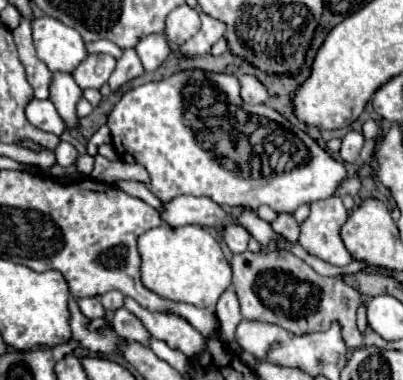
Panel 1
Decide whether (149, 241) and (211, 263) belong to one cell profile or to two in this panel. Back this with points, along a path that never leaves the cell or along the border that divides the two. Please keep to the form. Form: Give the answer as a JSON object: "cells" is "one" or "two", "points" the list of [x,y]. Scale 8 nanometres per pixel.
{"cells":"one","points":[[176,247]]}

